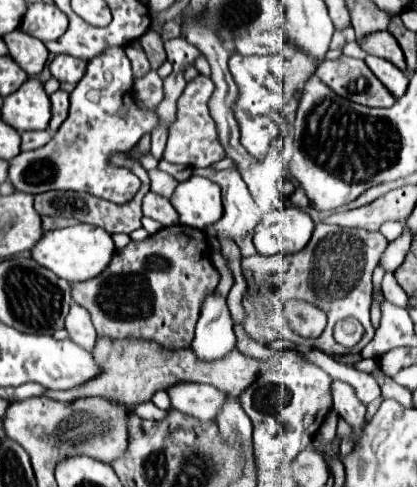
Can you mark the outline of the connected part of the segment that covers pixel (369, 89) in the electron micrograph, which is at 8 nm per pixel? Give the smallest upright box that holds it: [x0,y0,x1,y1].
[315,55,397,107]

